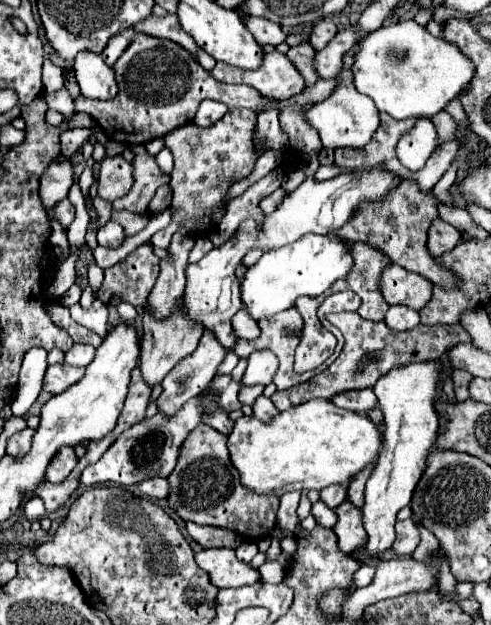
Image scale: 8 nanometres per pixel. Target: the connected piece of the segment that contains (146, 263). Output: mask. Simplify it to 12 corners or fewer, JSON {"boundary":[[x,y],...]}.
{"boundary":[[140,245],[104,269],[96,299],[146,307],[160,259]]}

